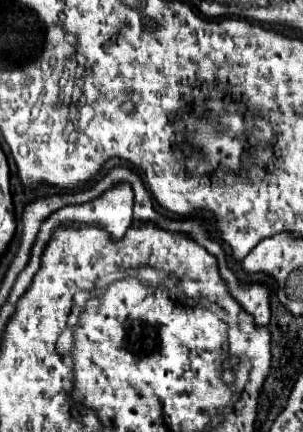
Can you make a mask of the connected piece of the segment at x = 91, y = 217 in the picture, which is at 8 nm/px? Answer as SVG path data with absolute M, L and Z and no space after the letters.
M117 185L83 205L67 205L59 209L61 225L99 225L111 235L111 241L119 241L131 225L133 197L127 185Z

